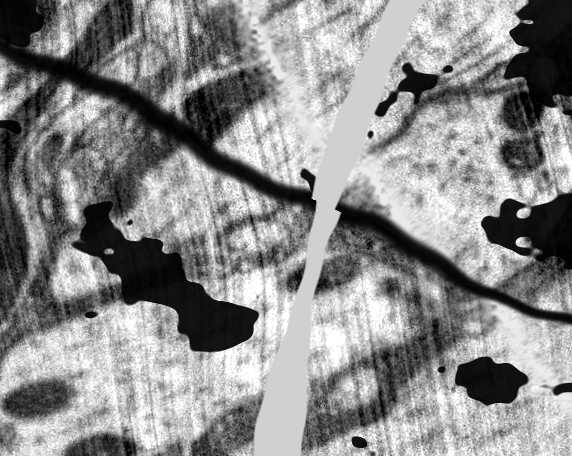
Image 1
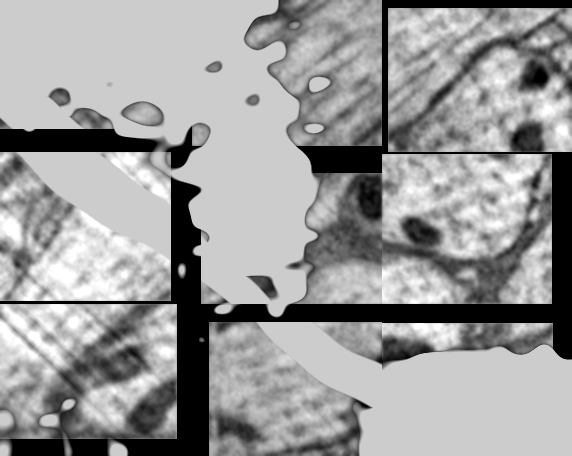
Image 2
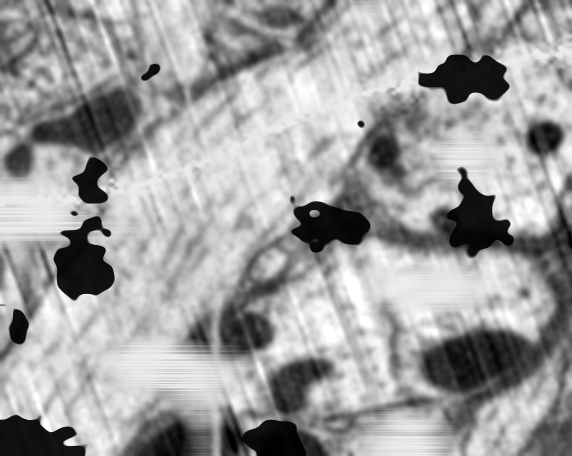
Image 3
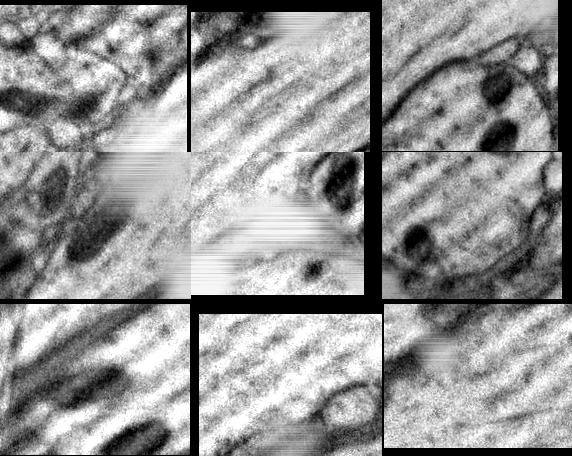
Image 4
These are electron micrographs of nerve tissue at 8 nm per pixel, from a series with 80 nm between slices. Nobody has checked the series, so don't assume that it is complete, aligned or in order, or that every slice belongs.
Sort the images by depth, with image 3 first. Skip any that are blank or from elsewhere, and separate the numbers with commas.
3, 2, 4, 1

